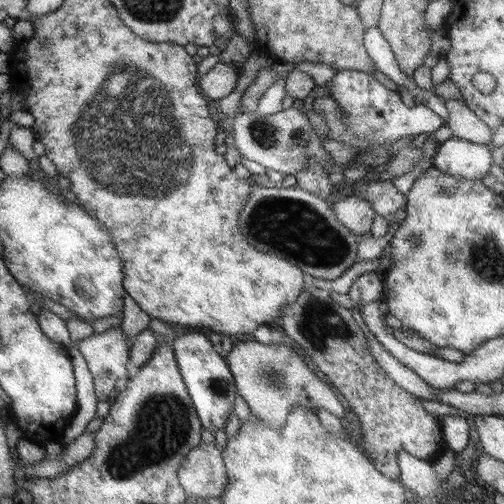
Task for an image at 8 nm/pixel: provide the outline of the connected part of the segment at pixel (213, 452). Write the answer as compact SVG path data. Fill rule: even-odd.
M200 443L200 446L193 448L188 454L185 462L178 470L178 482L185 494L185 502L196 503L196 498L221 498L226 490L229 480L226 476L226 466L223 460L222 451L215 443Z

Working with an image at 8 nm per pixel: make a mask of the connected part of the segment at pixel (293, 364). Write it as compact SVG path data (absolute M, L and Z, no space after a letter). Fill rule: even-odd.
M247 341L234 346L225 362L234 376L237 393L248 404L251 414L276 430L285 425L292 409L296 407L304 407L314 413L324 409L340 419L344 416L342 402L334 390L308 368L294 349L282 344Z

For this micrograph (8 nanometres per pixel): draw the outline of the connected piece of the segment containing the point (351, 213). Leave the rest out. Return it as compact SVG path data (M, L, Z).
M355 196L346 197L332 204L336 218L354 234L364 235L372 228L377 212L364 199Z

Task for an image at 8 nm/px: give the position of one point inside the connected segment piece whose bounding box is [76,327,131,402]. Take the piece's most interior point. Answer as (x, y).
(106, 353)

